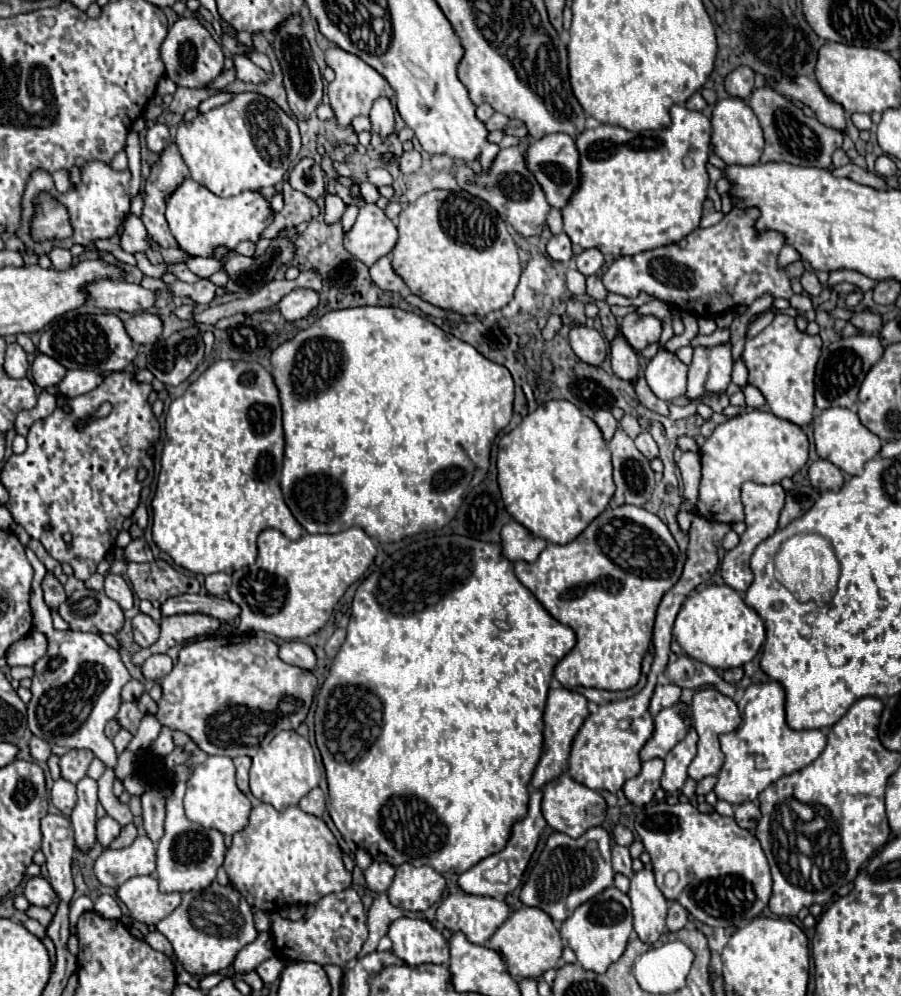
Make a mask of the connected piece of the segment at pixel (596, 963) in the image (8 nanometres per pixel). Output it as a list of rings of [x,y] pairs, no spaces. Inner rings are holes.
[[[616,886],[602,890],[602,894],[578,906],[578,910],[574,910],[574,914],[560,928],[562,938],[568,942],[568,946],[578,956],[580,966],[584,970],[592,970],[598,974],[606,972],[608,966],[624,954],[630,932],[632,932],[630,898],[628,894],[620,892]]]

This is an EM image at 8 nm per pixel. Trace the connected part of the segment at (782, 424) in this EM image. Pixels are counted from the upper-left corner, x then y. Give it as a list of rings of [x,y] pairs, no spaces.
[[[752,410],[740,416],[730,418],[728,422],[720,424],[714,428],[712,436],[702,444],[700,448],[700,458],[702,458],[702,482],[700,482],[700,496],[696,504],[696,512],[704,516],[706,520],[712,522],[742,522],[744,512],[742,512],[742,502],[740,502],[740,486],[742,482],[758,482],[758,484],[776,484],[782,478],[792,478],[808,460],[808,436],[800,426],[794,422],[782,420],[774,416],[772,412],[764,410]]]

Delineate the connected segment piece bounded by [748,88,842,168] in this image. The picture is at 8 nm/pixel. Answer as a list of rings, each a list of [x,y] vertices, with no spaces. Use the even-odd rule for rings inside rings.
[[[756,88],[748,100],[750,108],[760,120],[764,130],[766,146],[762,154],[762,162],[790,162],[796,166],[816,166],[816,168],[830,168],[832,154],[842,146],[842,134],[820,124],[816,118],[804,116],[800,108],[796,108],[790,100],[778,94],[774,88]]]

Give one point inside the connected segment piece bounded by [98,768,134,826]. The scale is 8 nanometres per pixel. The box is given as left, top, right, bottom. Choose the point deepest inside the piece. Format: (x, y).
(118, 810)

